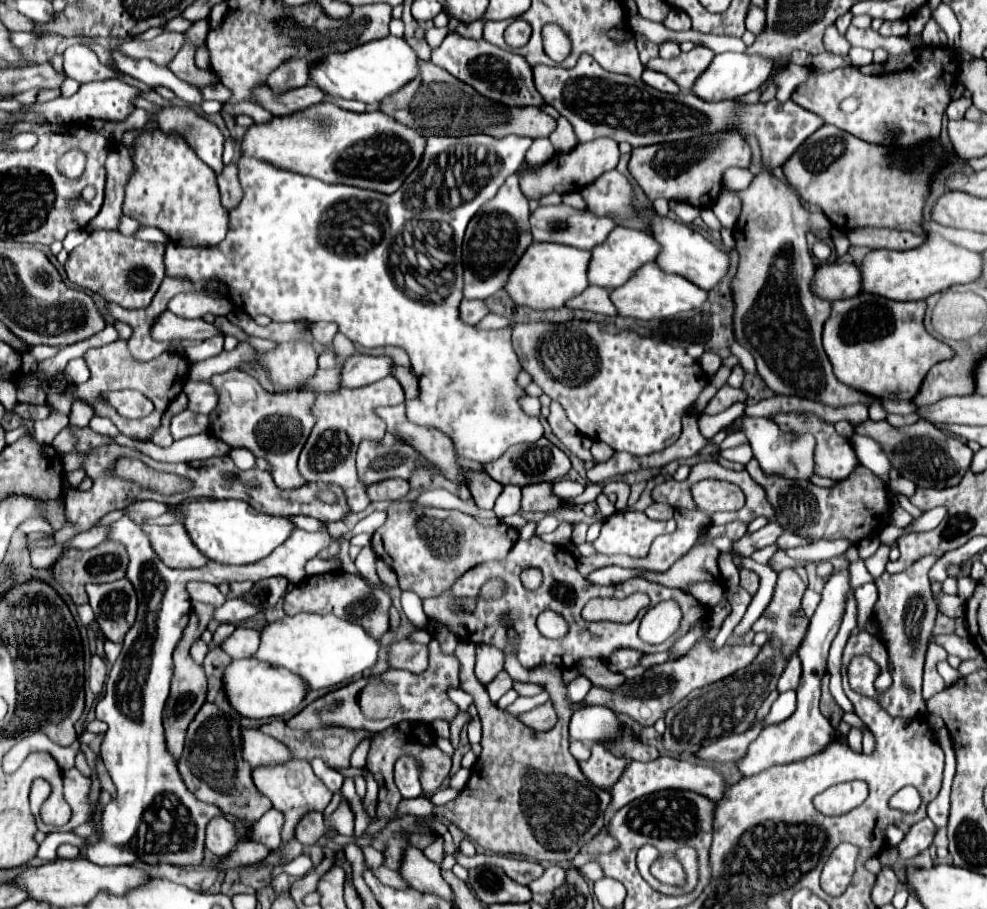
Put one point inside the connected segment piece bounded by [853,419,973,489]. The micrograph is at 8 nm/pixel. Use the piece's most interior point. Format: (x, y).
(920, 452)

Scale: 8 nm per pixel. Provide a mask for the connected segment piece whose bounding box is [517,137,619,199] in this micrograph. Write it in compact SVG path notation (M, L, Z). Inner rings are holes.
M599 137L589 143L577 143L569 153L555 153L547 163L543 165L527 165L523 163L519 167L519 187L525 197L529 199L541 199L549 193L571 193L579 191L581 187L589 185L591 181L599 179L603 173L615 169L619 163L619 147L613 139Z

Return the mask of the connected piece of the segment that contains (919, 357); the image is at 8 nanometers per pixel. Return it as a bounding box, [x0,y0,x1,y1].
[823,295,953,401]

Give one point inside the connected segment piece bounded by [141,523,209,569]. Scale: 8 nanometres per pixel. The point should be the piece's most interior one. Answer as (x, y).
(170, 542)

